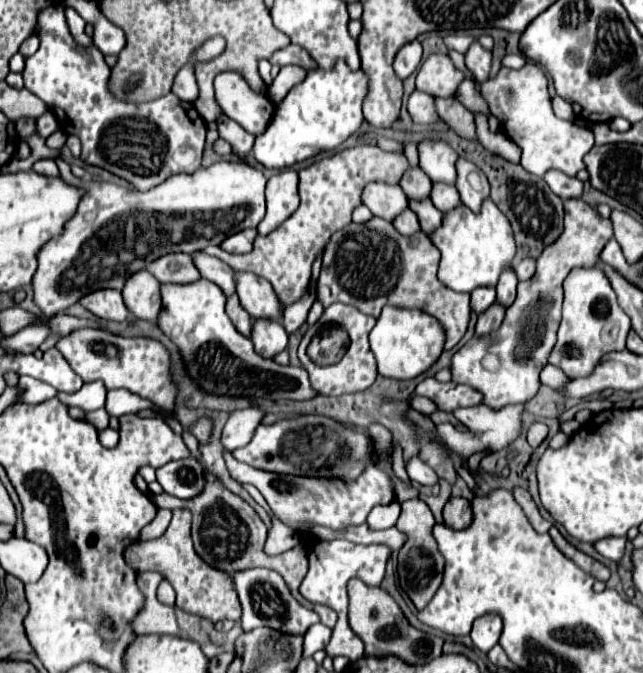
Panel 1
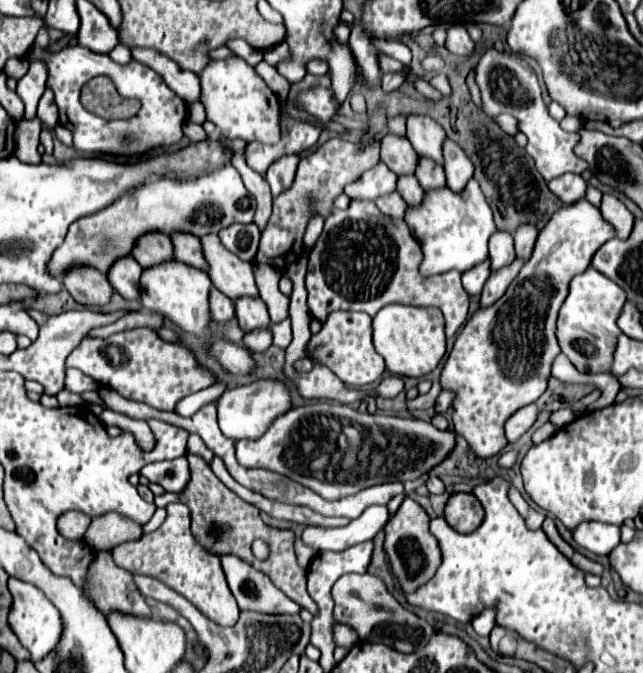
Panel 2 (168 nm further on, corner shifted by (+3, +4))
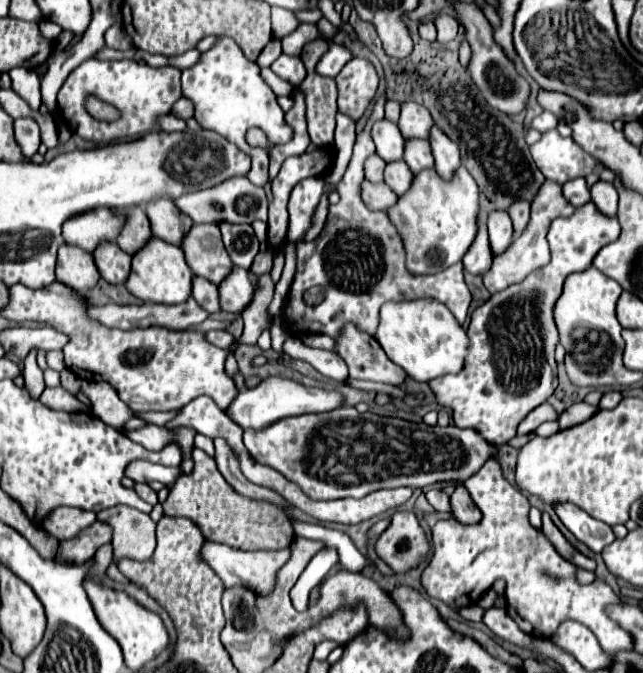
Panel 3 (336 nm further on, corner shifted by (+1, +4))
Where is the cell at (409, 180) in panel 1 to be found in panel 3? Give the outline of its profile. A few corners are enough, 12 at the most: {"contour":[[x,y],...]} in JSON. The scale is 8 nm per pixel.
{"contour":[[381,119],[371,127],[375,151],[385,161],[403,157],[403,135]]}

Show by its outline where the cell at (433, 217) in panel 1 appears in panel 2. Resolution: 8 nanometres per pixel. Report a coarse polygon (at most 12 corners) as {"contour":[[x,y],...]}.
{"contour":[[413,175],[399,177],[397,193],[407,205],[423,203],[425,191]]}

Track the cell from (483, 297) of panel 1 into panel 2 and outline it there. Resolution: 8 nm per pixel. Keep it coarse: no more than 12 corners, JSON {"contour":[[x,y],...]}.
{"contour":[[489,261],[463,273],[469,295],[481,295],[491,271]]}

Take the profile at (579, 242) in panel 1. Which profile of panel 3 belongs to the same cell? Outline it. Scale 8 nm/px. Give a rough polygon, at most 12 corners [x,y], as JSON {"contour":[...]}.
{"contour":[[591,201],[555,219],[551,263],[473,311],[463,371],[429,383],[499,447],[553,395],[553,305],[615,241]]}

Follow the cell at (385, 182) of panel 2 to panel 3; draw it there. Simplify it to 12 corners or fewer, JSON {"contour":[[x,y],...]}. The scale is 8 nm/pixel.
{"contour":[[377,155],[365,159],[365,177],[383,181],[385,161]]}

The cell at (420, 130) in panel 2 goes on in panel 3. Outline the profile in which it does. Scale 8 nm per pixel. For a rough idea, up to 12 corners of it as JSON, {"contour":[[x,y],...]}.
{"contour":[[401,103],[397,125],[405,139],[427,139],[433,119],[419,103]]}

